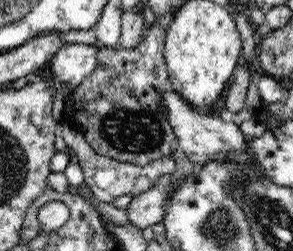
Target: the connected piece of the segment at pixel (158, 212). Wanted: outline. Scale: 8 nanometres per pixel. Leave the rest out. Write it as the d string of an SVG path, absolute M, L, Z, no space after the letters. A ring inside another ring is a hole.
M177 159L175 172L160 176L149 190L134 195L126 208L127 220L138 229L144 229L161 222L164 217L164 206L172 195L176 184L184 179L194 168L189 159Z

